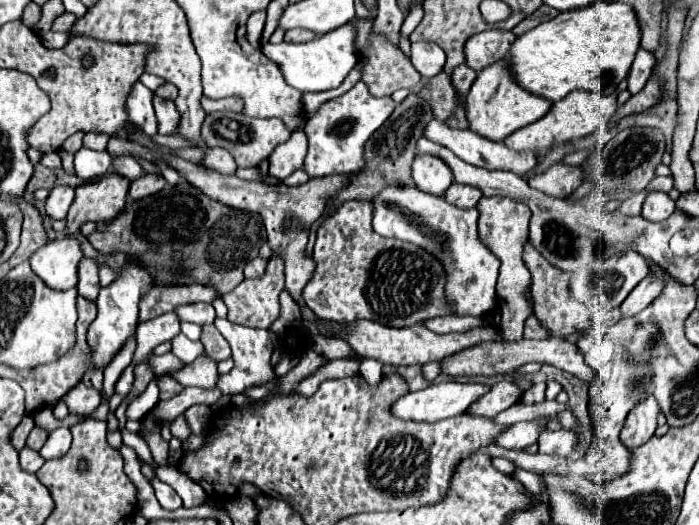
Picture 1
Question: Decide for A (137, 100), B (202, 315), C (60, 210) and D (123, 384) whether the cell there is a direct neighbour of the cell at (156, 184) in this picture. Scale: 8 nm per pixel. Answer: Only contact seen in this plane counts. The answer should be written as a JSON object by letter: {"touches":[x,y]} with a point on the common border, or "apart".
{"A":"apart","B":"apart","C":"apart","D":"apart"}

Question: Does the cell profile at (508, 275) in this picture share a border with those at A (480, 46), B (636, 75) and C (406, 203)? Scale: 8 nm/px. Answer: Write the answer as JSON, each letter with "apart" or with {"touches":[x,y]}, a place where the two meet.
{"A":"apart","B":"apart","C":{"touches":[492,253]}}

